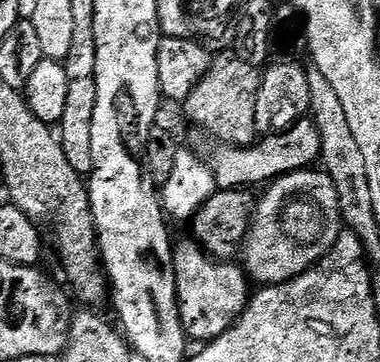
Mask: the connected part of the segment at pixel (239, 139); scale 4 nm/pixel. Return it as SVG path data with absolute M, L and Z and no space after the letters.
M235 53L213 56L210 68L185 99L186 115L202 131L227 147L253 147L259 142L256 125L256 99L261 87L259 68L248 65Z

